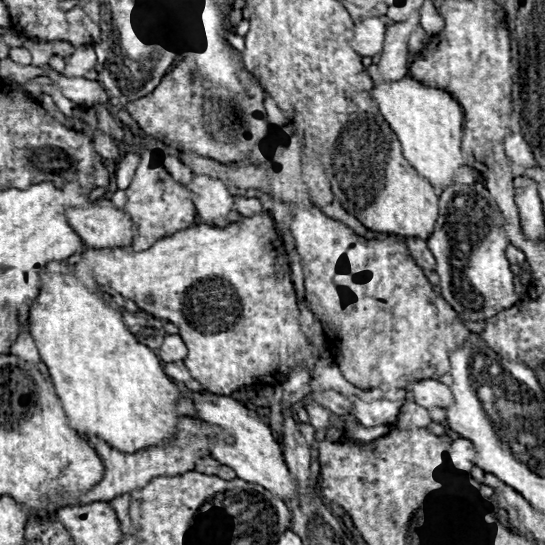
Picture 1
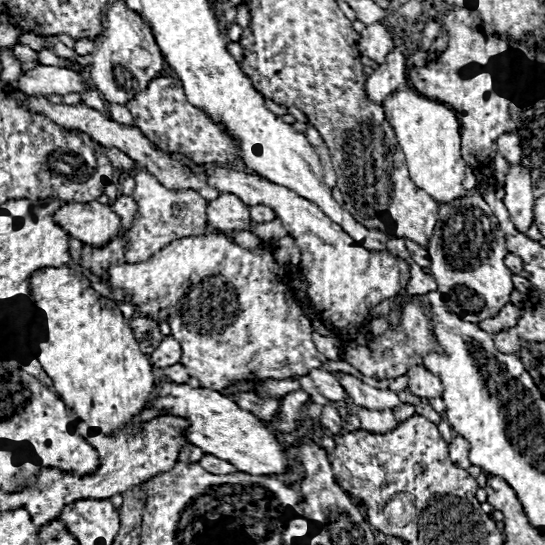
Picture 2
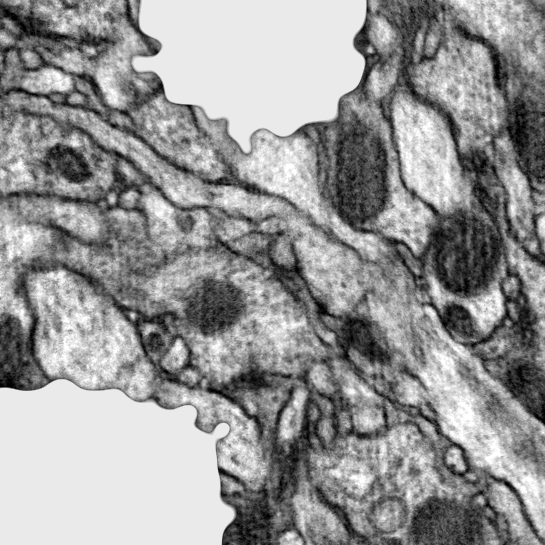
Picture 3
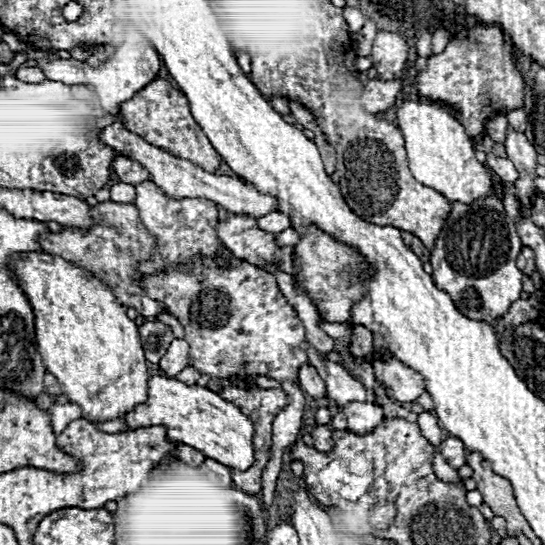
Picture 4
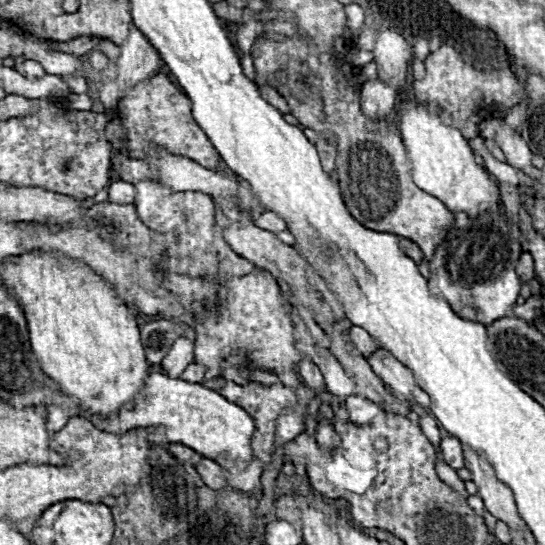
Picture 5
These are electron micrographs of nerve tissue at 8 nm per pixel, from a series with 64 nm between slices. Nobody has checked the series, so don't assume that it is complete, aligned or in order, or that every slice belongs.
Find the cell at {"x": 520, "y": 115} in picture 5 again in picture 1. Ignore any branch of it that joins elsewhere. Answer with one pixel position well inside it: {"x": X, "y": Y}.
{"x": 518, "y": 151}

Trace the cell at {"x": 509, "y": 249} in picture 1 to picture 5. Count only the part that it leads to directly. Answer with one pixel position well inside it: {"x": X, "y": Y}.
{"x": 525, "y": 272}

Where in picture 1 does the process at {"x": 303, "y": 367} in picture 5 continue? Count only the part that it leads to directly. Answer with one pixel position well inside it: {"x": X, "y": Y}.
{"x": 340, "y": 403}

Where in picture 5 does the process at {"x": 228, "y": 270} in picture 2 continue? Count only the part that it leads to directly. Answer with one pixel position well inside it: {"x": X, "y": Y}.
{"x": 242, "y": 323}

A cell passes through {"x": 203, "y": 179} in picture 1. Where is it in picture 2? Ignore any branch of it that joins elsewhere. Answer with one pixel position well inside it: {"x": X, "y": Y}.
{"x": 229, "y": 213}

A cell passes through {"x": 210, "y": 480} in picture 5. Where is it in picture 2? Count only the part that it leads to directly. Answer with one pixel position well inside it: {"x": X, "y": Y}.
{"x": 214, "y": 466}

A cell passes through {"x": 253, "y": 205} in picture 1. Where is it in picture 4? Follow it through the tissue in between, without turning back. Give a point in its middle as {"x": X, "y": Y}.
{"x": 272, "y": 223}

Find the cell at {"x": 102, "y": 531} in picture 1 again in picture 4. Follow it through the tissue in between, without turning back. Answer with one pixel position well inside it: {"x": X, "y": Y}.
{"x": 84, "y": 537}

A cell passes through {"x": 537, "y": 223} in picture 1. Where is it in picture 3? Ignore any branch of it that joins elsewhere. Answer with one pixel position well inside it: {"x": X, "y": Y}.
{"x": 519, "y": 205}

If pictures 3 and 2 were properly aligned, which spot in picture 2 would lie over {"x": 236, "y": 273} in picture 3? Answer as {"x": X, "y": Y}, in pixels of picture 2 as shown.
{"x": 232, "y": 268}

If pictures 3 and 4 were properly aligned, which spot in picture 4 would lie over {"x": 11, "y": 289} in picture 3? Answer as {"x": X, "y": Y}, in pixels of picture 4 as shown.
{"x": 11, "y": 281}

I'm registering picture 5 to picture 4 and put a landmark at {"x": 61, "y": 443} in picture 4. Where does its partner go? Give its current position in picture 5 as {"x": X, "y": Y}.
{"x": 61, "y": 438}

